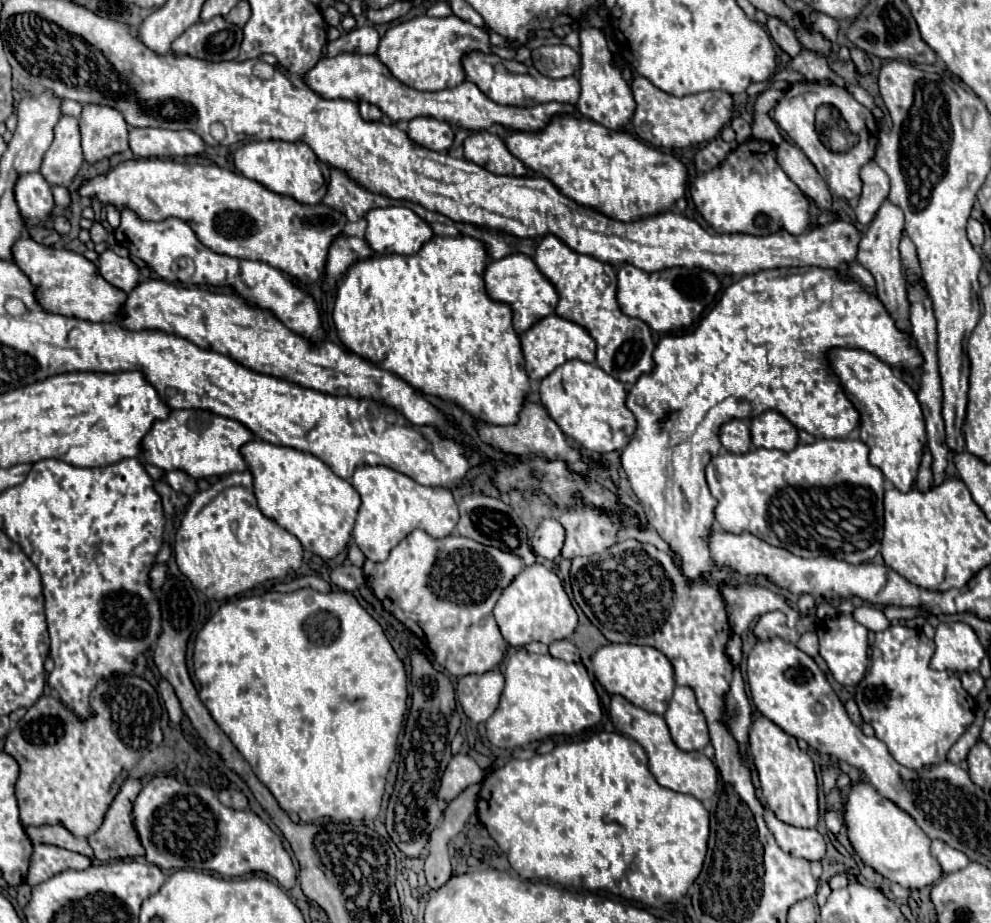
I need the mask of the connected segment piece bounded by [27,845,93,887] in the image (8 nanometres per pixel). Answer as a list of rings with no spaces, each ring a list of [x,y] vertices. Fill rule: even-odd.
[[[35,845],[31,855],[31,867],[27,873],[27,883],[31,887],[47,881],[51,875],[63,873],[67,869],[87,869],[93,861],[85,855],[65,851],[55,845]]]

